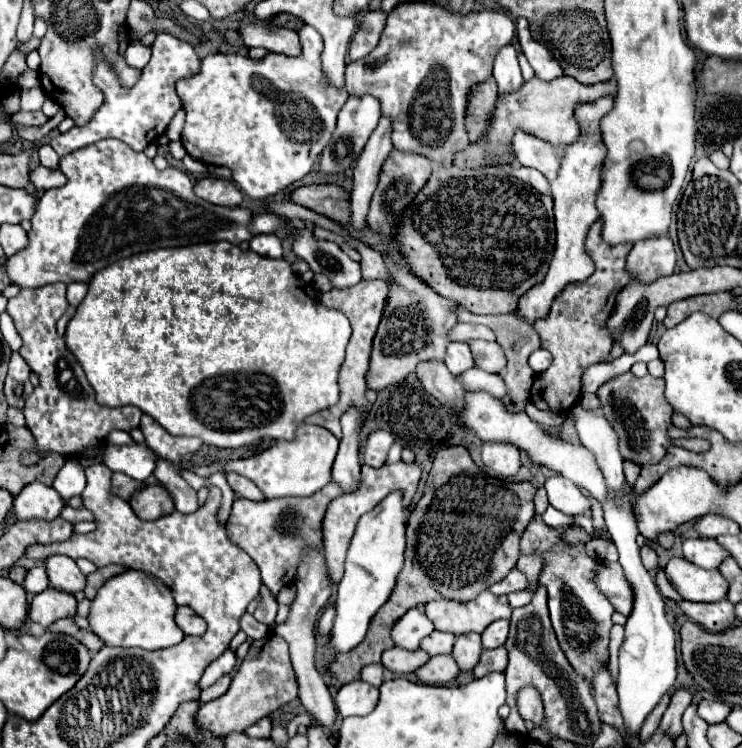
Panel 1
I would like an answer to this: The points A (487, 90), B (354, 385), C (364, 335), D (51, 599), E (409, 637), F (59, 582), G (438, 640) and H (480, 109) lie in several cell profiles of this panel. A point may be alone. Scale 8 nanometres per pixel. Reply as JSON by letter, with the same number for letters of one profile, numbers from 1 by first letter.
{"A":1,"B":2,"C":2,"D":3,"E":4,"F":5,"G":6,"H":1}

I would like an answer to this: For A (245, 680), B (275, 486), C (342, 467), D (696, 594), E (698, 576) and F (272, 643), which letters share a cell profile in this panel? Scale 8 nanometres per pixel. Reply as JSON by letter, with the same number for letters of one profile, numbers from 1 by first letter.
{"A":1,"B":2,"C":3,"D":4,"E":4,"F":1}

